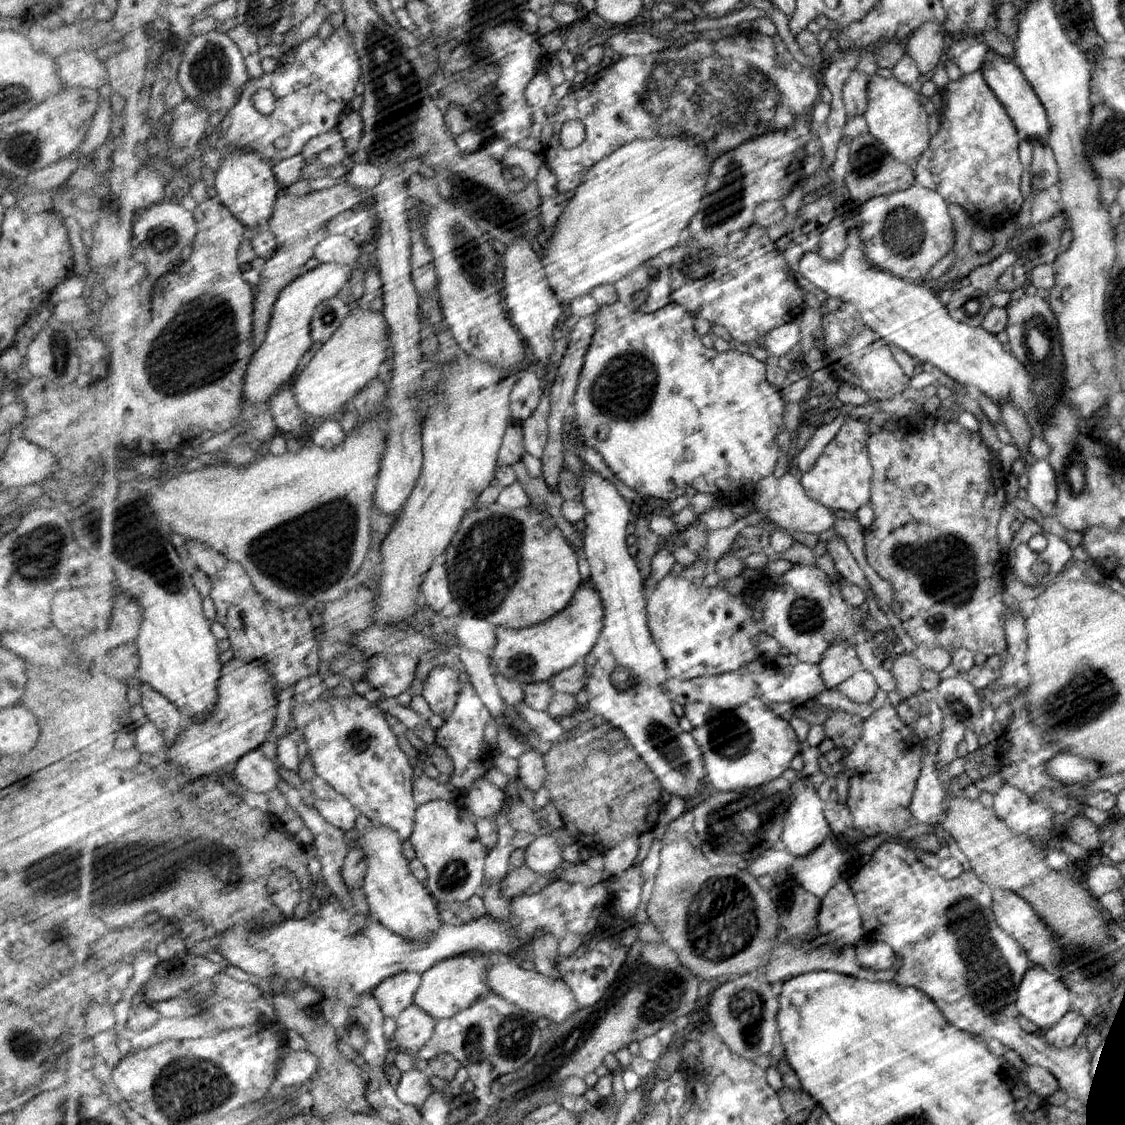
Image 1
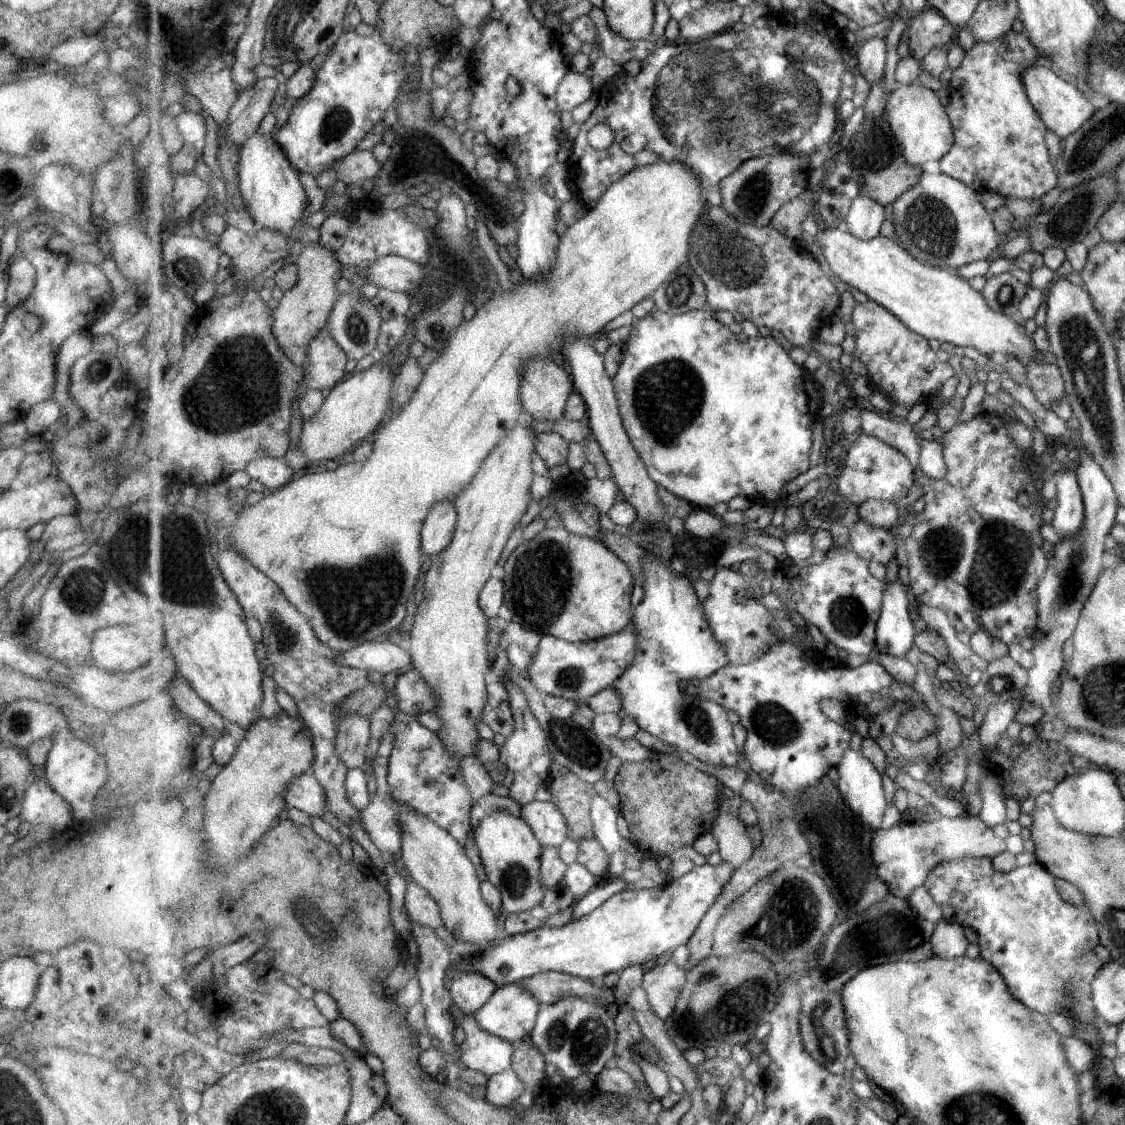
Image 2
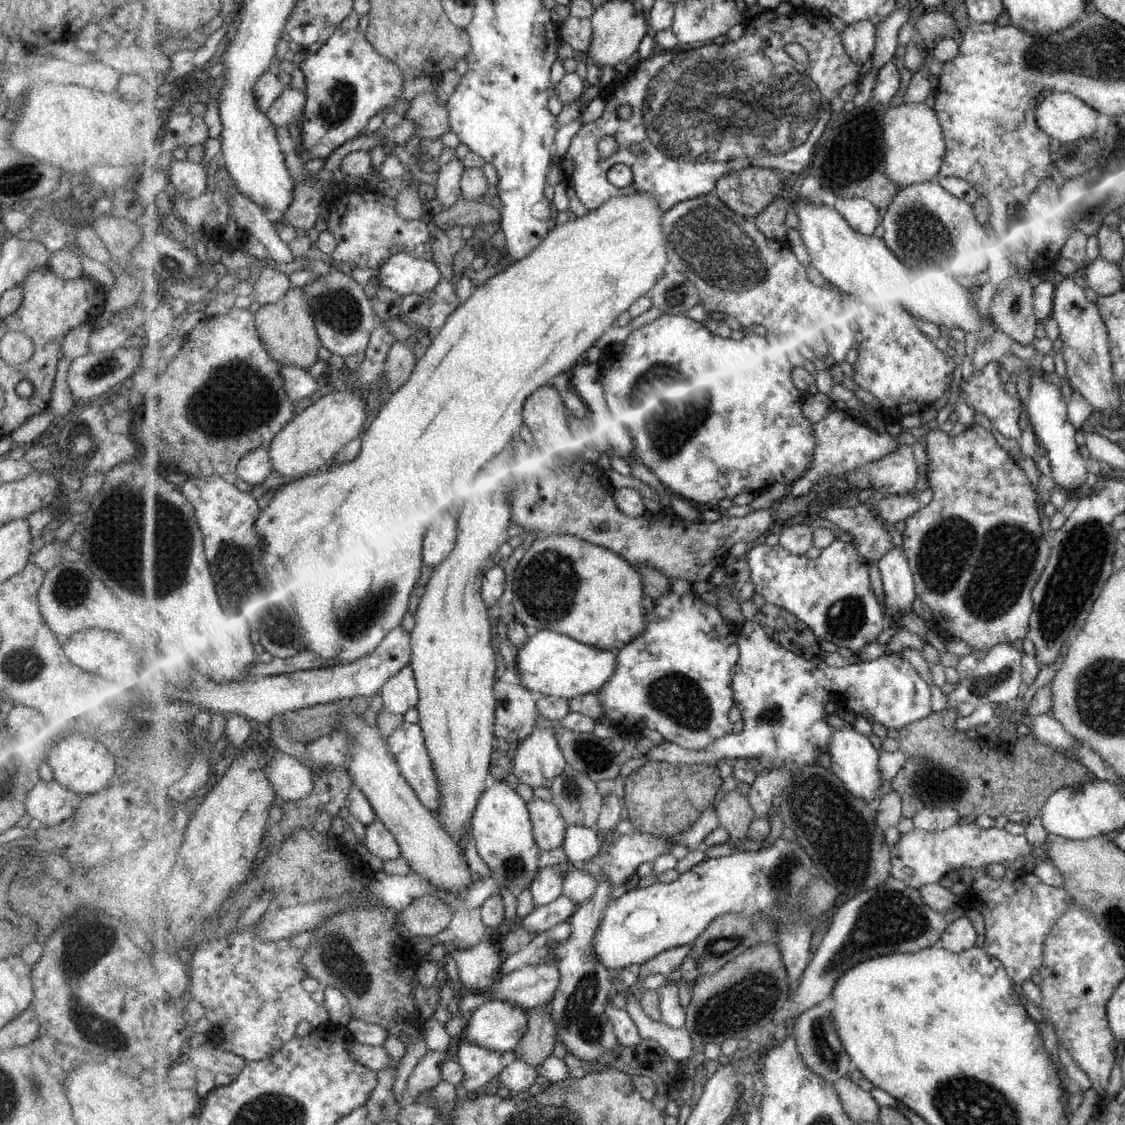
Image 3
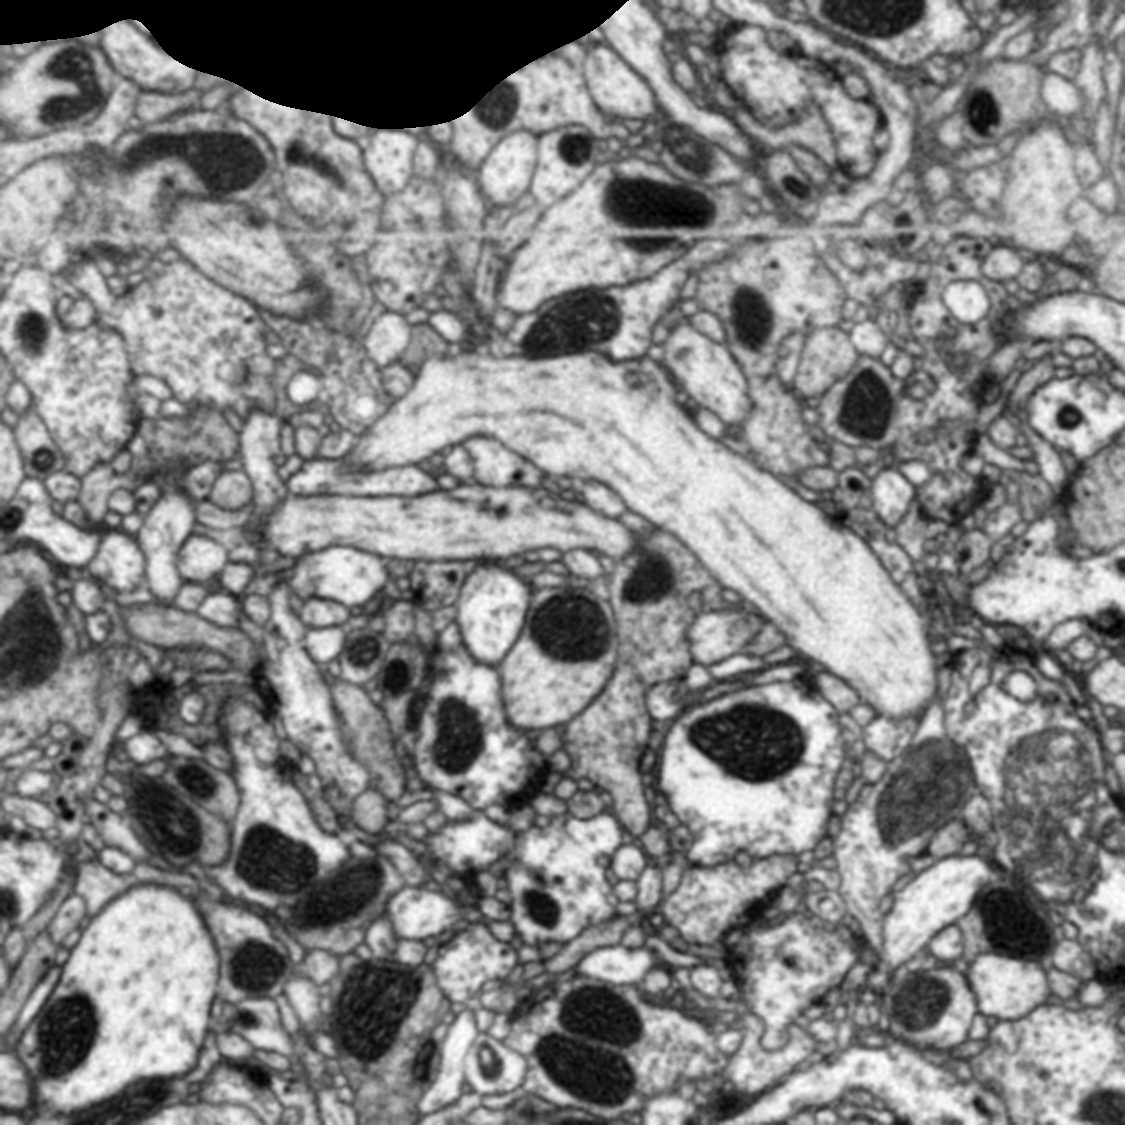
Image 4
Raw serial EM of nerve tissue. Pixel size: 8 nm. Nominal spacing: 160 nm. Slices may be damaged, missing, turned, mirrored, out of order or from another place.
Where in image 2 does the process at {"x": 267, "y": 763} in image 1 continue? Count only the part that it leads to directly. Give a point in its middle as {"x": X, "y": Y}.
{"x": 306, "y": 793}

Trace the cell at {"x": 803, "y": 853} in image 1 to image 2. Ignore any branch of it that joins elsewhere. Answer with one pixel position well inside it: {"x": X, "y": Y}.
{"x": 862, "y": 785}

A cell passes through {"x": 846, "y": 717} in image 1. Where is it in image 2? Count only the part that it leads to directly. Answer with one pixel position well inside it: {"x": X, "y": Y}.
{"x": 916, "y": 724}

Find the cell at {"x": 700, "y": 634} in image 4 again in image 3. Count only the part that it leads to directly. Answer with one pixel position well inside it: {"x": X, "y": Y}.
{"x": 546, "y": 414}

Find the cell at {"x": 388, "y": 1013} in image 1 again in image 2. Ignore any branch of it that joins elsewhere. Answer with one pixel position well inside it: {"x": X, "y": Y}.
{"x": 471, "y": 992}

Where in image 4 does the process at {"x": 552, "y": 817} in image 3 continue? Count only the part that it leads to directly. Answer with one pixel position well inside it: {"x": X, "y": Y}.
{"x": 321, "y": 616}

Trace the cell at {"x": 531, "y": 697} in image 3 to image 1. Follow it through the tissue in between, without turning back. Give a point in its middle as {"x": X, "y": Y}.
{"x": 442, "y": 689}

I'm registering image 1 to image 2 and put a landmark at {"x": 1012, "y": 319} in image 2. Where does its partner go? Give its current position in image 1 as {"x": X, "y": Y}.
{"x": 977, "y": 334}

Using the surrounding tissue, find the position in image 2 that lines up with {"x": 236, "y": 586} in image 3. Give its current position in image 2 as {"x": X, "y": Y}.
{"x": 241, "y": 582}

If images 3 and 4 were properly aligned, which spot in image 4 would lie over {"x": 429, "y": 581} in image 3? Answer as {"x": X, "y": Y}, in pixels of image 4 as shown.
{"x": 575, "y": 501}

